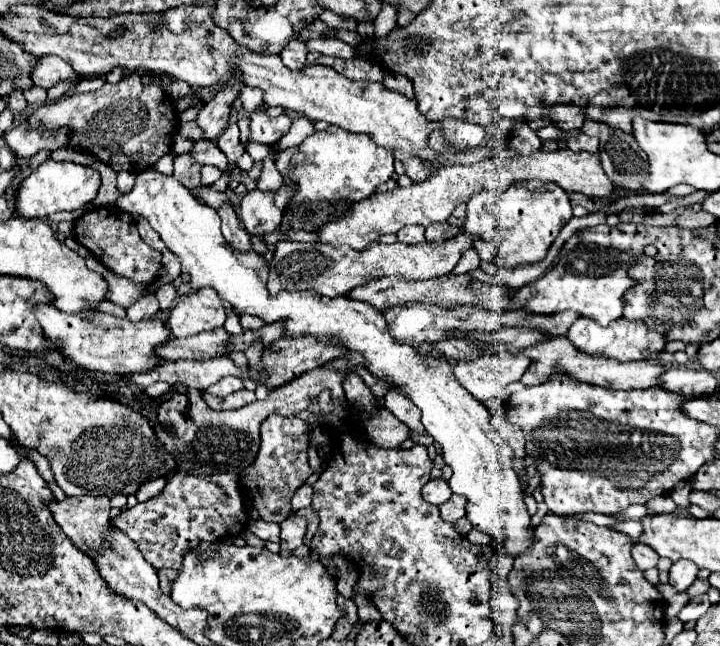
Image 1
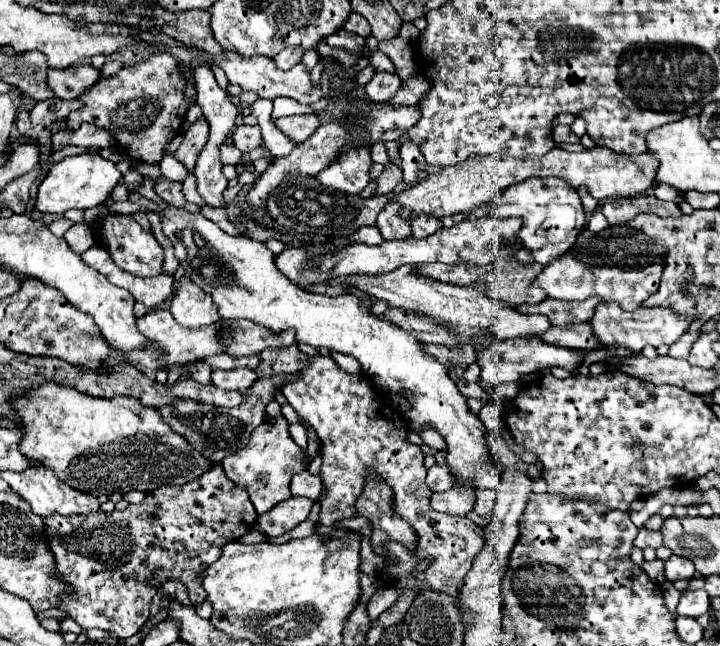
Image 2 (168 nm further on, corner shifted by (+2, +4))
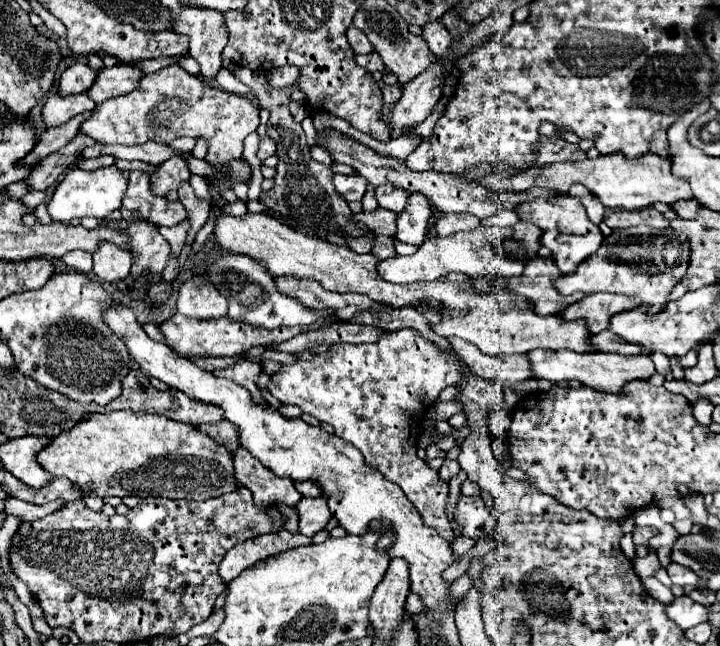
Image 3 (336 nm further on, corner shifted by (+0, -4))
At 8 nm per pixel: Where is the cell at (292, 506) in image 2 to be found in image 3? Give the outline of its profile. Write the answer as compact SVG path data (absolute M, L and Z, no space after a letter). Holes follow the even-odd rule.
M302 497L300 503L294 509L298 513L298 533L308 535L308 537L312 537L314 533L322 531L324 525L332 517L324 497L316 497L316 499Z

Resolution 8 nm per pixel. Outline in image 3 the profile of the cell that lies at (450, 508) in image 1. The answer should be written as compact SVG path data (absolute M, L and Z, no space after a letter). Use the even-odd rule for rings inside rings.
M460 495L454 507L454 519L460 525L460 533L472 539L482 539L488 533L494 533L498 525L482 497Z

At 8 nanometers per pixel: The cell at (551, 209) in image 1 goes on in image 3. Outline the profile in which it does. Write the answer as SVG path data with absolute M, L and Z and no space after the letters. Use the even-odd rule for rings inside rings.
M556 195L556 197L550 197L550 199L534 199L530 203L518 205L516 213L522 221L530 221L530 223L534 223L542 229L540 243L552 251L554 263L562 273L574 273L576 267L584 259L588 259L600 247L600 243L604 239L598 225L594 225L588 219L580 199L572 197L572 195Z

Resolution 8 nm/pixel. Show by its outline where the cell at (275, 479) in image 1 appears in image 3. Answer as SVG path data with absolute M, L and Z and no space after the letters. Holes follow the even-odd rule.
M244 447L234 453L234 471L236 481L252 491L258 507L270 507L272 503L298 503L302 499L302 495L294 489L292 479L274 475Z

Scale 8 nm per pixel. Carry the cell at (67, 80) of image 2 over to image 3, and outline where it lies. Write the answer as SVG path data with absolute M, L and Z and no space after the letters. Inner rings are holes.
M114 65L114 67L104 67L98 71L94 83L90 89L86 89L86 95L94 103L102 103L106 99L124 95L132 91L140 79L140 71L132 69L132 65Z

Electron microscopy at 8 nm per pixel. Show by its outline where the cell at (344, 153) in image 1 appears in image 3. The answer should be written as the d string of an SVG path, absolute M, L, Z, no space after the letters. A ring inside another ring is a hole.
M334 175L334 187L340 193L340 197L344 201L360 201L362 195L366 193L366 185L368 181L364 181L364 177L360 175Z

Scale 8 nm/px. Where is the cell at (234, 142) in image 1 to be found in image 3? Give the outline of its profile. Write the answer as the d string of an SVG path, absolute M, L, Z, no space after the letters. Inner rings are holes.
M268 135L260 137L260 147L258 147L258 153L256 153L258 159L264 161L266 157L270 157L274 153L276 153L276 143L272 143L272 139L268 139Z

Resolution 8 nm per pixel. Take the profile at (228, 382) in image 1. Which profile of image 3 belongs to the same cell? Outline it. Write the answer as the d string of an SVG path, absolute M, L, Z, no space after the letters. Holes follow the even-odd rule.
M242 361L230 369L224 369L224 371L216 371L214 375L222 375L238 385L242 385L254 399L254 403L258 405L264 405L264 407L270 407L268 401L262 397L260 389L256 387L256 381L258 381L258 375L260 375L260 365L256 361Z

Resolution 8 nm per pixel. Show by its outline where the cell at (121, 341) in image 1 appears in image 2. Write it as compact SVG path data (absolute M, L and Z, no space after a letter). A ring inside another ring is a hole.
M152 309L150 313L146 313L144 317L138 319L138 329L144 337L152 339L156 343L156 347L160 347L164 351L164 355L158 349L146 349L146 351L128 351L124 353L124 357L134 363L138 369L162 369L162 367L170 367L170 365L178 365L178 363L192 363L192 361L202 361L210 355L218 355L222 353L222 343L218 343L218 331L222 331L222 323L214 323L214 325L206 325L206 327L182 327L180 323L176 323L176 319L172 317L172 313L168 309Z

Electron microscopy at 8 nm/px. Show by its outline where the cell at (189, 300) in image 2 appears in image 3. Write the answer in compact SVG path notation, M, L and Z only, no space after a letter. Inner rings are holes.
M202 275L190 277L182 283L178 293L178 313L190 319L218 319L226 315L228 301Z

